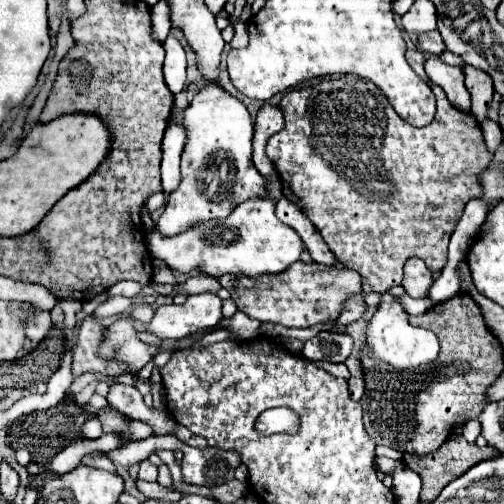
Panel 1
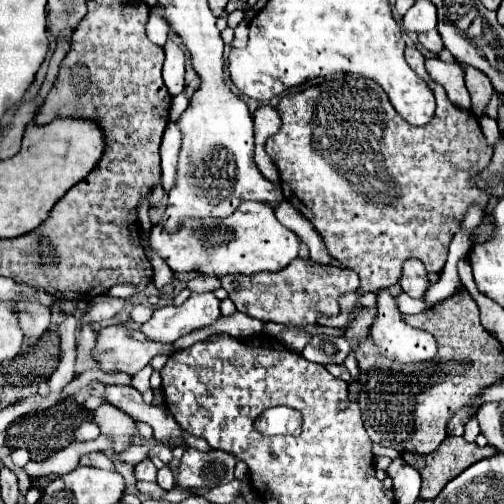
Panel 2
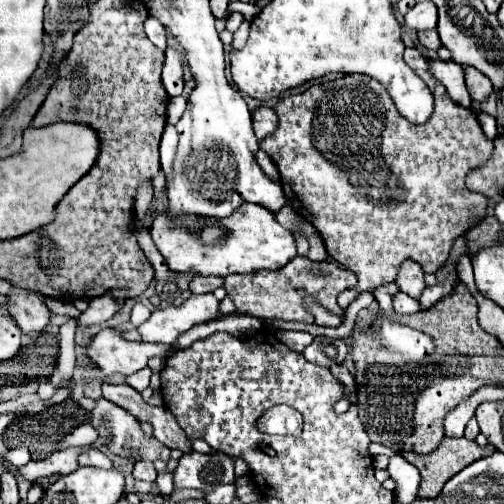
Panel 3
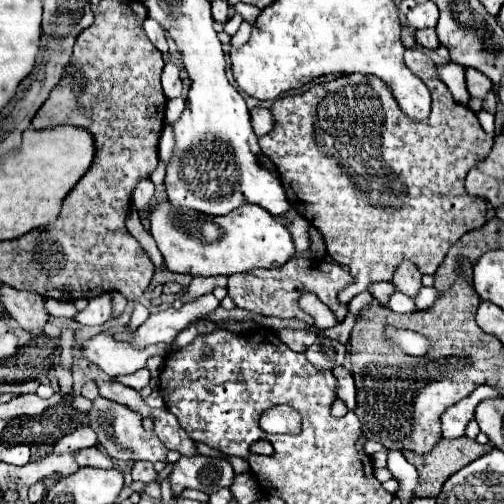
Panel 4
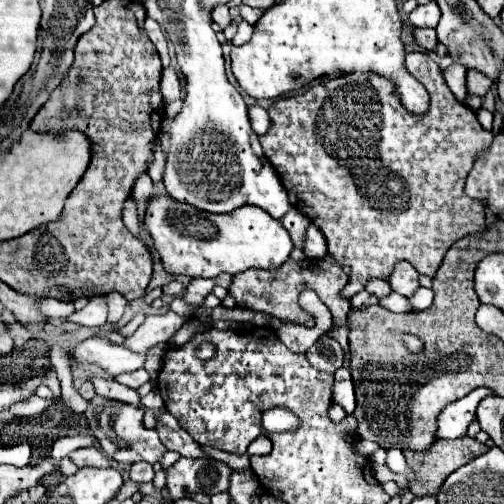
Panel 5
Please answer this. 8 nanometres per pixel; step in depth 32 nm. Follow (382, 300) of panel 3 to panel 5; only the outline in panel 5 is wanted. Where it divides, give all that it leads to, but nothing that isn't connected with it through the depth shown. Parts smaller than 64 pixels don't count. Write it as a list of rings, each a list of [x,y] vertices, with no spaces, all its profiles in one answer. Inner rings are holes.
[[[372,278],[372,280],[368,280],[368,282],[366,282],[366,292],[370,292],[370,294],[372,294],[372,296],[376,296],[376,298],[380,298],[380,296],[388,296],[390,288],[388,288],[386,280]]]

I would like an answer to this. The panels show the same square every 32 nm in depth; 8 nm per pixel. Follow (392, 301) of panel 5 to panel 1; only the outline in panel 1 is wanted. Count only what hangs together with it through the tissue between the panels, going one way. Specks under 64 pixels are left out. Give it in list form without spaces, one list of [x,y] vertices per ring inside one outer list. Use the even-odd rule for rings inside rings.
[[[404,294],[402,298],[398,298],[398,302],[404,308],[404,312],[410,312],[410,314],[424,314],[424,312],[428,312],[432,308],[432,302],[428,298],[414,300],[408,294]]]

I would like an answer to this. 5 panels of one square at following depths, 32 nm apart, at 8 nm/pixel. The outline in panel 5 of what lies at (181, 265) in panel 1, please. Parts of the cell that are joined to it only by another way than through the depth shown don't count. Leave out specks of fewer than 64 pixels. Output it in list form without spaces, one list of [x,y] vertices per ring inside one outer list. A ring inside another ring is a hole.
[[[154,194],[148,202],[144,222],[168,274],[186,274],[190,278],[216,278],[220,272],[238,274],[248,268],[272,270],[284,264],[294,248],[286,228],[272,220],[262,208],[244,206],[228,214],[210,214],[194,206],[176,202],[168,194]],[[188,228],[212,228],[212,236],[192,236]]]

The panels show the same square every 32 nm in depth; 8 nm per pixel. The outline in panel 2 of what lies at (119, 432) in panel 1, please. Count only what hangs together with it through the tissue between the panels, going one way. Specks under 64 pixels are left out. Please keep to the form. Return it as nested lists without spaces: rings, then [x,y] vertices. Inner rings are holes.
[[[102,402],[94,412],[92,412],[92,420],[98,424],[100,434],[112,438],[114,452],[124,452],[128,450],[128,446],[132,444],[146,444],[148,440],[138,436],[136,430],[136,422],[132,416],[128,416],[126,412],[122,412],[120,408],[112,406],[110,402]]]

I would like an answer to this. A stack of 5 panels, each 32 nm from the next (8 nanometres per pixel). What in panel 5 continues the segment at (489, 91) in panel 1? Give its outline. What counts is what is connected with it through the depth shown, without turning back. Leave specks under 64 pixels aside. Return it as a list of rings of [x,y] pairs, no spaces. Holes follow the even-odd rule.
[[[468,70],[468,76],[466,76],[466,86],[468,86],[468,92],[470,92],[470,94],[484,96],[484,94],[490,90],[492,80],[490,80],[488,76],[484,76],[482,72]]]

